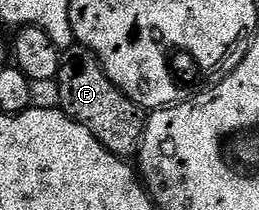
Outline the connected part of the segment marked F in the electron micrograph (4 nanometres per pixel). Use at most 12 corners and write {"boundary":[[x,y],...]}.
{"boundary":[[62,52],[61,111],[112,154],[141,149],[144,112],[94,53]]}

